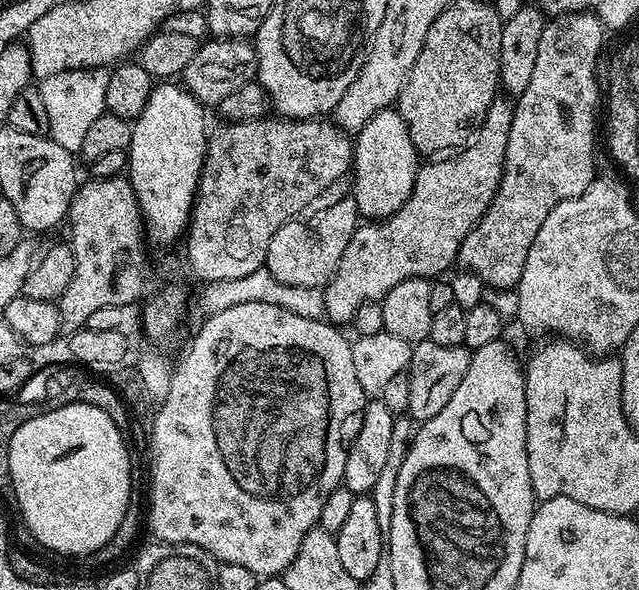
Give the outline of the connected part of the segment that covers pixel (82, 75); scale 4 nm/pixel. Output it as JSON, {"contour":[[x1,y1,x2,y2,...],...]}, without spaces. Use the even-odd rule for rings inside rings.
{"contour":[[75,68,62,74,50,74,39,81,38,87,50,118,48,136,67,152,79,153,86,130,106,111,106,86,109,73,104,68]]}

